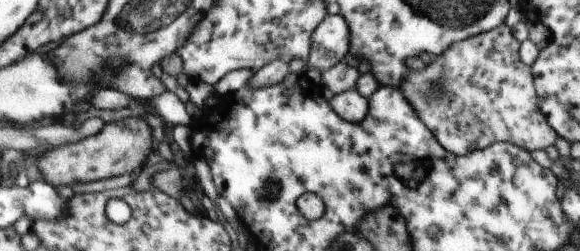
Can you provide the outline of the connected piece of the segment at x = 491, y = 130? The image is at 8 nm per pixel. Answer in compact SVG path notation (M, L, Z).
M504 24L483 34L451 43L448 49L435 56L421 70L408 70L403 82L396 89L419 119L435 134L440 147L455 156L484 149L494 142L508 142L526 151L544 150L548 145L554 145L558 135L546 123L537 106L538 98L532 87L531 67L522 64L518 56L518 41L510 35L510 29Z

